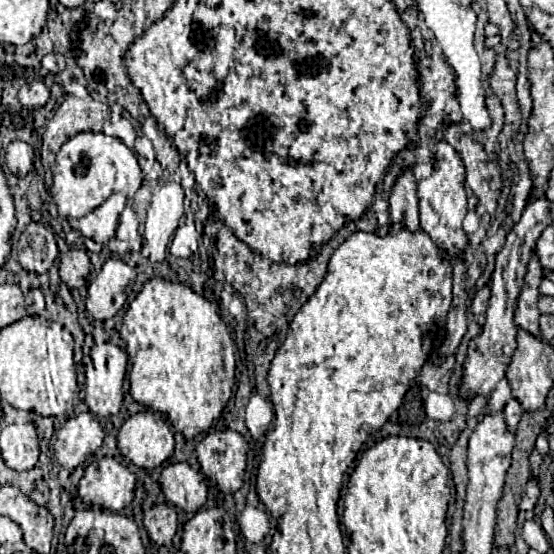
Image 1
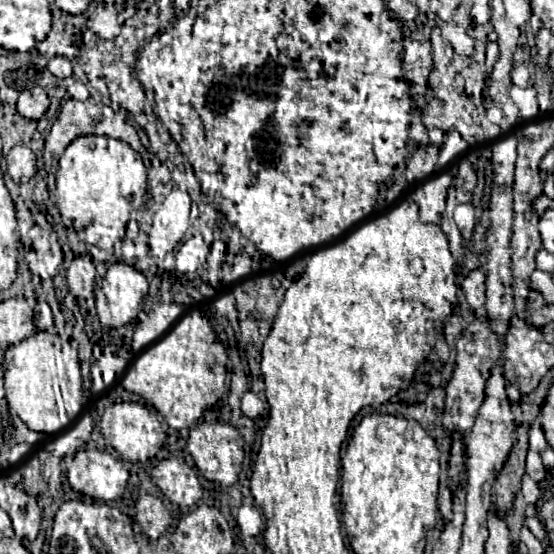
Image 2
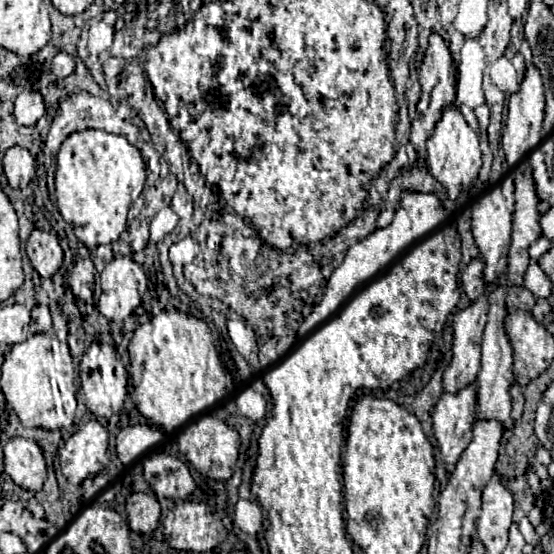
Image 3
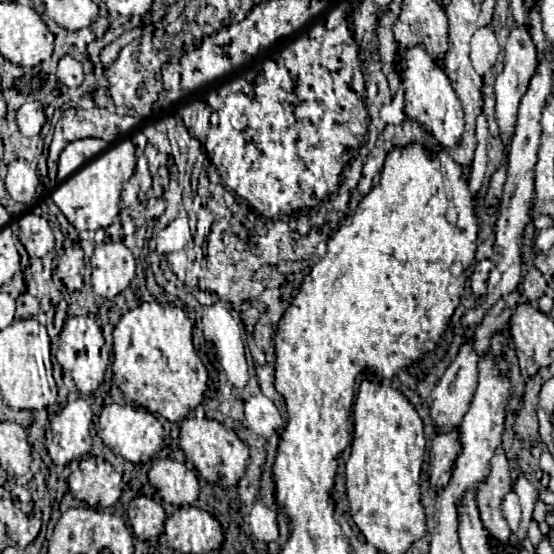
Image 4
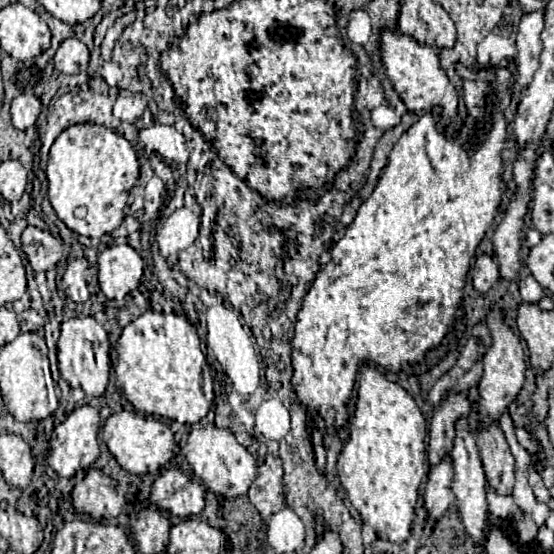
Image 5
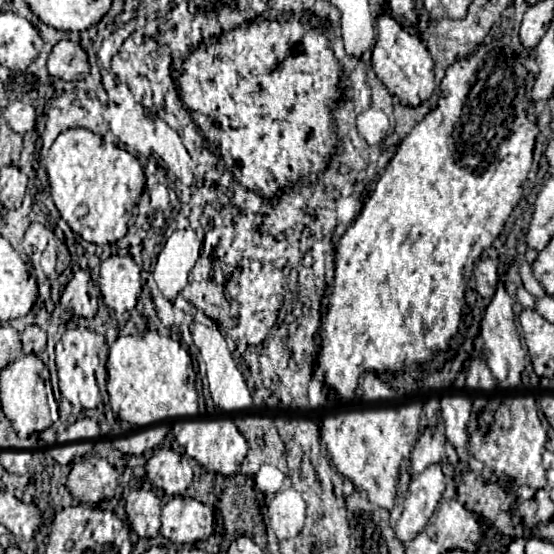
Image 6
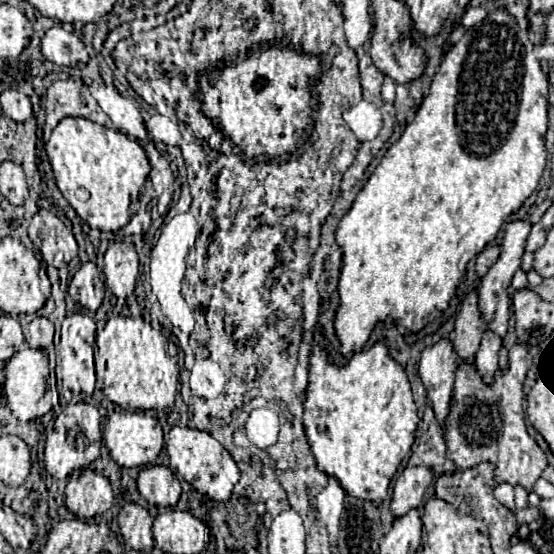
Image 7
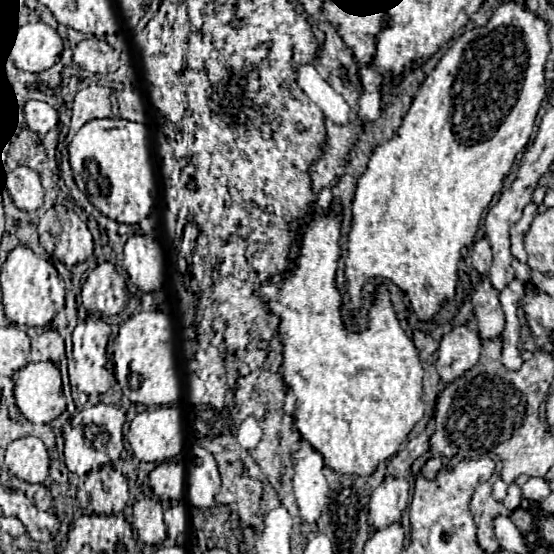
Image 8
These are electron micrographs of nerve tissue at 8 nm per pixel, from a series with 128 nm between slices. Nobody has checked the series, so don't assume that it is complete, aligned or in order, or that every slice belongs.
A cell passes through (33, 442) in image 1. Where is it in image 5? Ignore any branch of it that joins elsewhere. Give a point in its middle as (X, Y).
(15, 458)

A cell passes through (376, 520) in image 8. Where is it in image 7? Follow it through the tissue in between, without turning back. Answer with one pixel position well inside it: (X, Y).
(409, 489)

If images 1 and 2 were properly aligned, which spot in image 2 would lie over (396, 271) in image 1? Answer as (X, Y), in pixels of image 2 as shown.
(388, 259)

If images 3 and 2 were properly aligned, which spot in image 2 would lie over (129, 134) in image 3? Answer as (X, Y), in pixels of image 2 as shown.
(131, 136)

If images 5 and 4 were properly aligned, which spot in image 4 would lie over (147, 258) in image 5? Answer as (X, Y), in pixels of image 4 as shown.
(141, 259)

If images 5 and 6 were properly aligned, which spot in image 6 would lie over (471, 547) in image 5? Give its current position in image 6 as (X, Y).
(464, 538)

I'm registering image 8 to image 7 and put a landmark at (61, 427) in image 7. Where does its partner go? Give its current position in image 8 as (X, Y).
(78, 427)

